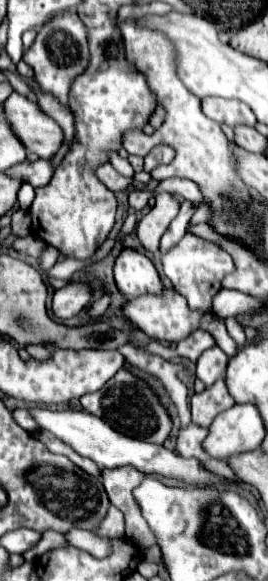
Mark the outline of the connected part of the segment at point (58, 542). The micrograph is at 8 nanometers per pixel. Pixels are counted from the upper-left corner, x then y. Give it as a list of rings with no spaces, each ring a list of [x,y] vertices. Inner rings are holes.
[[[45,530],[45,532],[41,534],[41,540],[39,540],[31,550],[27,550],[23,556],[25,556],[27,562],[33,562],[33,560],[37,560],[41,554],[45,554],[47,550],[53,550],[53,546],[63,546],[63,544],[65,544],[65,538],[63,538],[59,532],[55,532],[55,530]]]

